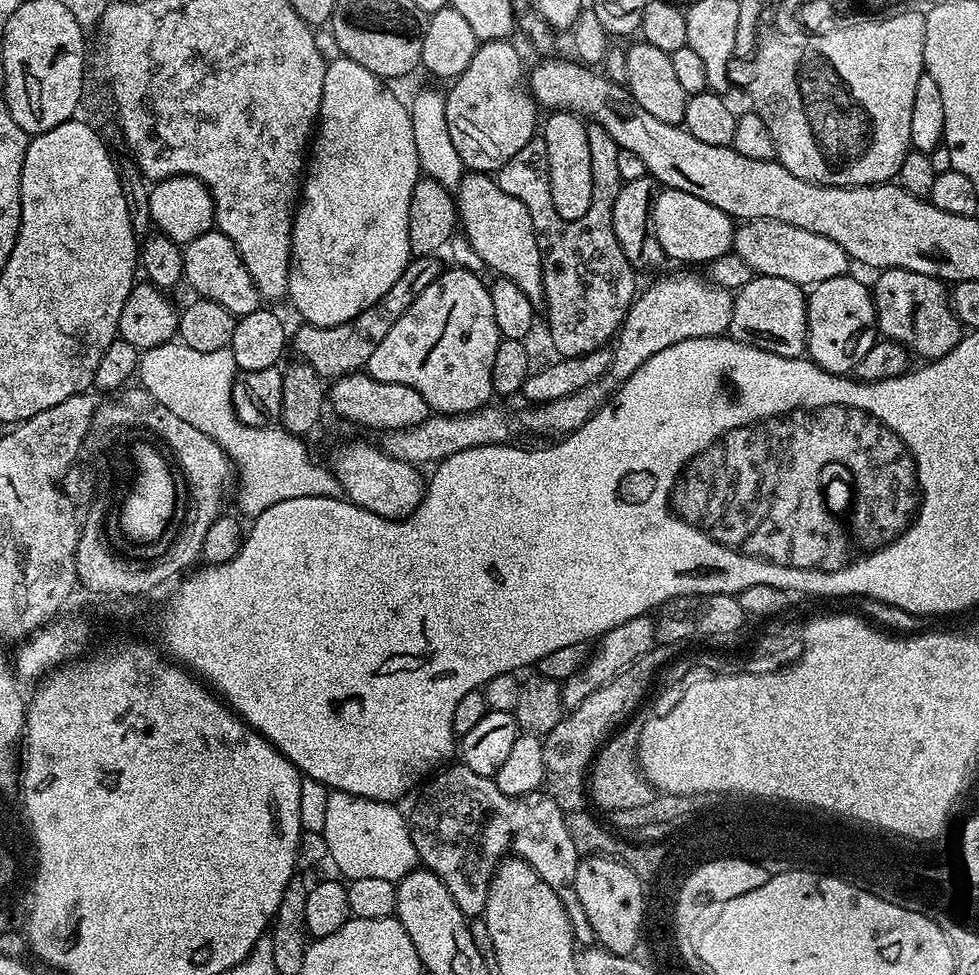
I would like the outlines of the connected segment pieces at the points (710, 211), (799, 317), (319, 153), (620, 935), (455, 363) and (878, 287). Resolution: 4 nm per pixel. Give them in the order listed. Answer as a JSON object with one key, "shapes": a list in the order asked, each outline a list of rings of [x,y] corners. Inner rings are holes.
{"shapes":[[[[664,188],[655,193],[651,207],[652,225],[669,261],[685,260],[688,264],[704,266],[733,251],[734,220],[722,210],[718,210],[718,206],[702,202],[702,198],[694,198],[694,194]]],[[[753,275],[752,280],[742,285],[735,293],[728,332],[731,339],[741,340],[743,344],[752,344],[779,356],[803,357],[808,351],[808,301],[805,289],[786,278]]],[[[337,55],[337,60],[327,61],[328,69],[322,82],[322,102],[320,103],[320,115],[318,127],[314,132],[314,143],[310,148],[310,159],[306,164],[306,175],[302,180],[302,191],[298,197],[296,214],[292,221],[292,265],[288,267],[288,294],[287,299],[292,300],[299,318],[305,324],[322,326],[338,326],[342,322],[350,322],[358,314],[362,314],[367,308],[374,308],[380,303],[386,290],[398,282],[402,270],[410,259],[410,242],[408,241],[408,207],[410,206],[410,194],[414,190],[416,181],[421,179],[420,159],[418,158],[418,146],[414,146],[414,126],[412,125],[412,113],[409,105],[404,104],[391,92],[384,88],[385,81],[375,76],[366,66],[358,66],[358,62],[349,60],[347,56]]],[[[585,856],[580,865],[576,867],[576,883],[578,890],[578,902],[582,902],[582,910],[594,930],[599,947],[605,952],[613,952],[616,956],[628,956],[636,948],[636,943],[641,942],[642,936],[636,930],[640,920],[640,890],[636,880],[632,879],[632,873],[625,868],[620,868],[620,862],[611,860],[605,856]]],[[[455,266],[441,271],[440,276],[412,303],[390,326],[386,338],[378,342],[374,354],[370,354],[366,371],[378,382],[398,382],[402,386],[410,386],[426,398],[429,409],[442,416],[464,416],[468,412],[476,412],[493,399],[492,367],[494,366],[494,350],[498,350],[501,334],[494,318],[492,293],[487,283],[480,281],[475,272]]],[[[885,268],[879,273],[876,285],[871,285],[872,301],[876,307],[876,327],[881,337],[897,340],[909,353],[916,352],[924,362],[950,354],[958,346],[962,325],[952,310],[949,289],[945,281],[918,274],[914,270]]]]}

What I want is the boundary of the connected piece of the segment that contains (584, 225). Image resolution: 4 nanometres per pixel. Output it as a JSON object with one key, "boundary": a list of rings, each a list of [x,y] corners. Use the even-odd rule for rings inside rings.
{"boundary":[[[596,126],[590,132],[592,138],[592,173],[594,174],[594,198],[590,210],[582,218],[577,220],[564,220],[554,210],[554,202],[550,198],[550,182],[548,181],[548,163],[546,162],[546,146],[543,139],[534,138],[530,142],[526,142],[526,146],[522,146],[522,150],[518,150],[518,154],[514,154],[514,158],[510,158],[510,162],[506,162],[506,166],[502,166],[500,171],[495,173],[494,178],[498,182],[498,186],[502,186],[502,190],[506,190],[506,194],[510,194],[514,198],[518,198],[518,202],[522,202],[526,206],[526,210],[530,210],[530,218],[532,225],[536,231],[538,238],[538,246],[540,252],[544,255],[542,258],[542,278],[544,279],[544,303],[543,311],[548,311],[548,336],[552,339],[552,348],[557,357],[574,359],[577,356],[590,354],[599,348],[605,347],[619,333],[621,324],[624,323],[625,316],[628,315],[628,309],[631,308],[633,300],[638,295],[638,287],[636,288],[637,269],[630,266],[630,262],[626,262],[626,254],[622,254],[622,246],[618,246],[618,238],[614,234],[614,198],[618,198],[618,190],[621,186],[621,178],[618,174],[618,154],[620,148],[614,142],[614,138],[610,138],[610,134],[606,134],[606,130],[602,130]]]}

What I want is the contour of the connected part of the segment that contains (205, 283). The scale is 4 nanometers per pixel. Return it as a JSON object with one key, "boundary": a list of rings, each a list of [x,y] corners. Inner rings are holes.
{"boundary":[[[213,230],[194,238],[183,249],[184,280],[193,288],[197,297],[218,302],[218,306],[226,306],[233,316],[239,318],[250,314],[261,307],[260,291],[250,278],[250,270],[242,262],[234,242],[226,238],[219,230]]]}

